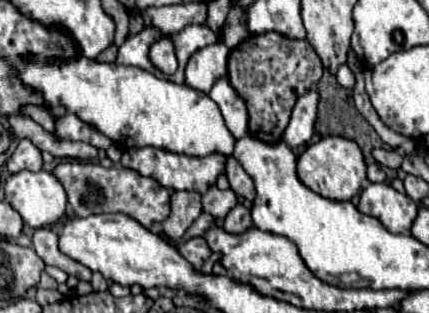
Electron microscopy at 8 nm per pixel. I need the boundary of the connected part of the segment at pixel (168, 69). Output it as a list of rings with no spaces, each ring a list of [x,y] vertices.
[[[161,38],[155,46],[151,46],[151,62],[165,74],[173,74],[177,70],[177,58],[169,38]]]

